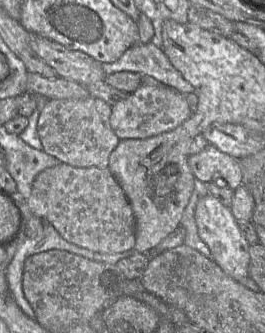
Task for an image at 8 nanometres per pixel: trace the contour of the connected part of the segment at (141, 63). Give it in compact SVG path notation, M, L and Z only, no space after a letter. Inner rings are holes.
M152 41L133 44L115 62L102 64L102 69L106 75L121 71L148 75L183 95L194 92L194 87Z

